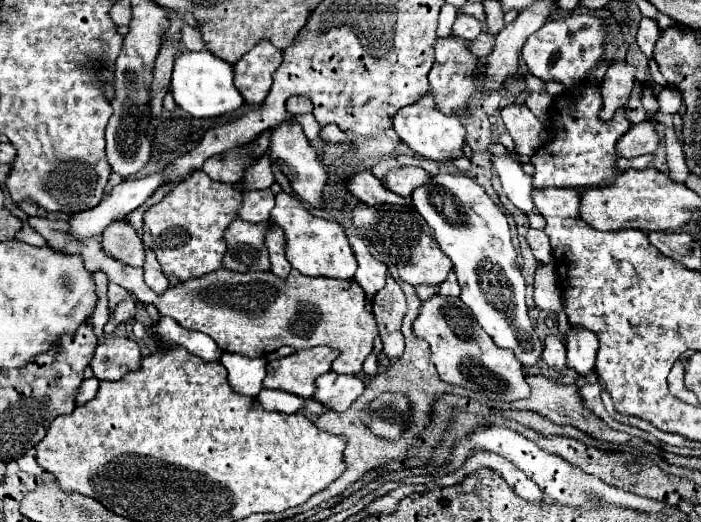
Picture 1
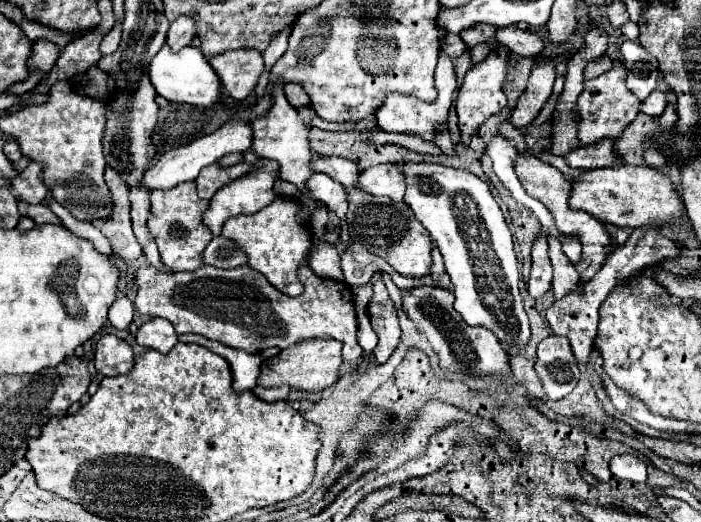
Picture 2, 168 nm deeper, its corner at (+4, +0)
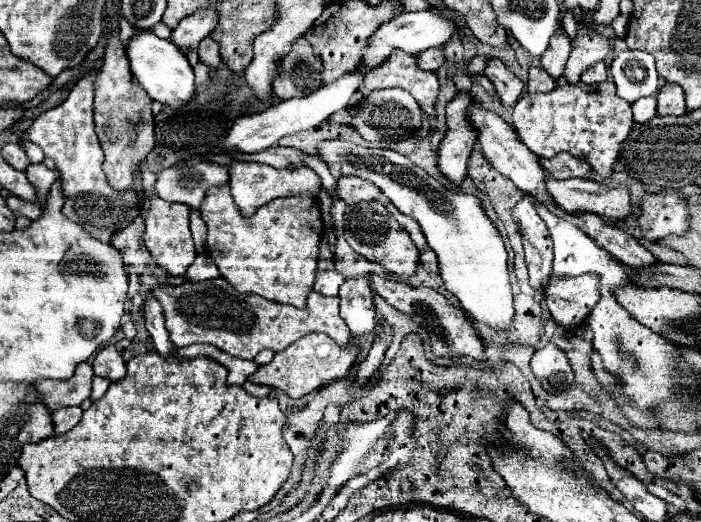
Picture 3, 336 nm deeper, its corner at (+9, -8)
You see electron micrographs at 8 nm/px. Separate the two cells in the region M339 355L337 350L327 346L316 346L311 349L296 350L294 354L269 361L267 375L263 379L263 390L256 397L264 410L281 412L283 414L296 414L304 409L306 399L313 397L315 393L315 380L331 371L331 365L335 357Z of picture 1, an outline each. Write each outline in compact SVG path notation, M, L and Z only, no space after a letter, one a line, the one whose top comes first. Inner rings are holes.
M327 346L296 350L294 354L269 361L267 375L263 379L263 389L291 392L305 399L313 397L315 380L331 371L337 350Z
M263 389L256 398L264 410L283 414L300 413L306 402L301 396L274 389Z

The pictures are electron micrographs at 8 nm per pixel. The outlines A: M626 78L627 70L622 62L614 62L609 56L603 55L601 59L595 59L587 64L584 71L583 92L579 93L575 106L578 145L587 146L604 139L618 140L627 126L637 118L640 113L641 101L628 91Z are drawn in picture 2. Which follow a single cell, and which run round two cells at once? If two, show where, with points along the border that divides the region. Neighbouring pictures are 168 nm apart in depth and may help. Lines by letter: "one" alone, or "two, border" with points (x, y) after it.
A: two, border (615, 62), (597, 77), (584, 79)

